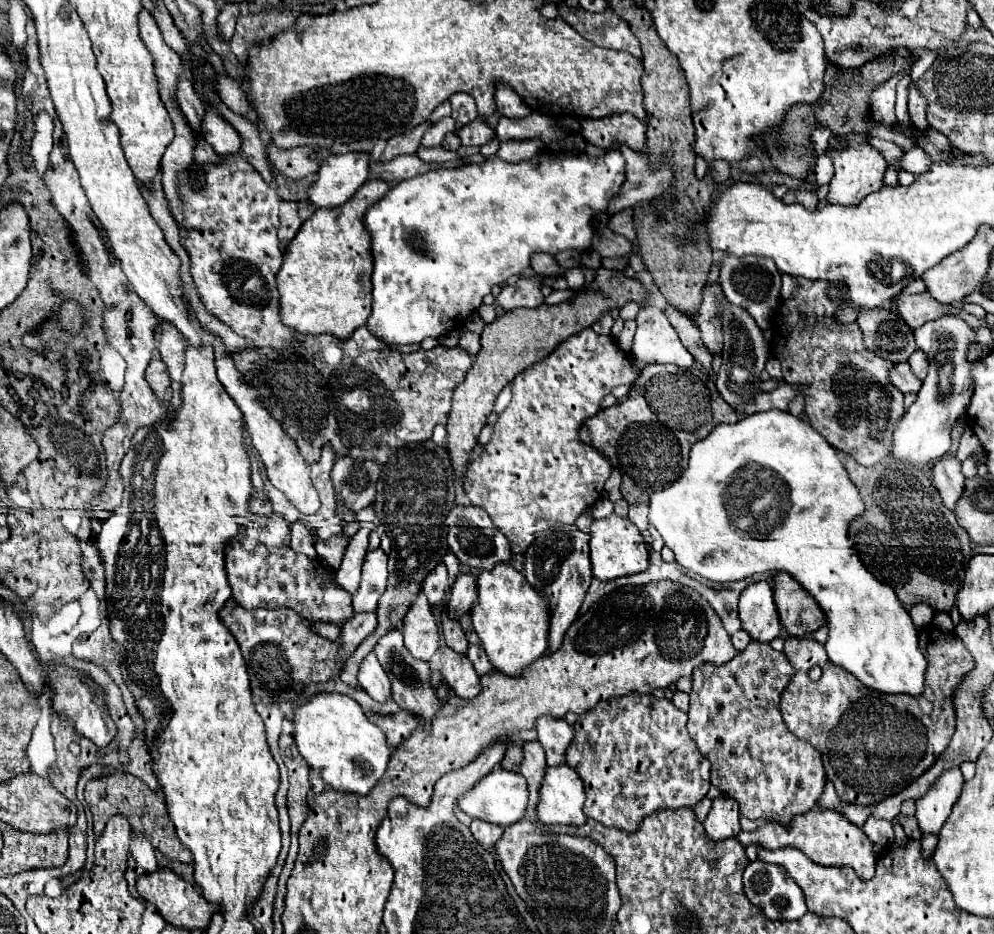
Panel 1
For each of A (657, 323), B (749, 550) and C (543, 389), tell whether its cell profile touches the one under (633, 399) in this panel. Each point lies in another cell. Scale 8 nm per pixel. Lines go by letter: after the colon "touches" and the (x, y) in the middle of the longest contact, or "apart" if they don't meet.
A: touches (670, 363)
B: touches (688, 457)
C: touches (591, 444)

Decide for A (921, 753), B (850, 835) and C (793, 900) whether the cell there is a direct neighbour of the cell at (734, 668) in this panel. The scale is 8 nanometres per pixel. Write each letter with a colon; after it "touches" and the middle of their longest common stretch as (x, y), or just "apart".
A: touches (785, 722)
B: touches (791, 820)
C: apart

